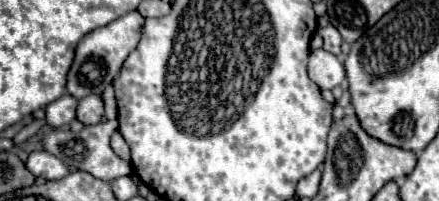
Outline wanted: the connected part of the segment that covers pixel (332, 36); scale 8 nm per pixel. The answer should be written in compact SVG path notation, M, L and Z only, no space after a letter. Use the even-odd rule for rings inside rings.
M333 25L323 27L317 33L323 37L323 49L325 51L329 51L333 55L341 55L341 49L339 49L341 47L341 35L339 35L339 31Z

